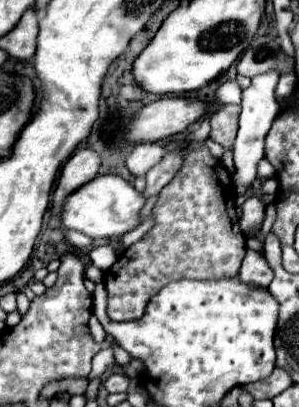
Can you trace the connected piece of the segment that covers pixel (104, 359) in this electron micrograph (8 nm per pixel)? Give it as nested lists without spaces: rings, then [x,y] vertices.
[[[104,346],[92,359],[92,370],[88,380],[102,376],[112,364],[115,364],[113,350],[109,346]]]

